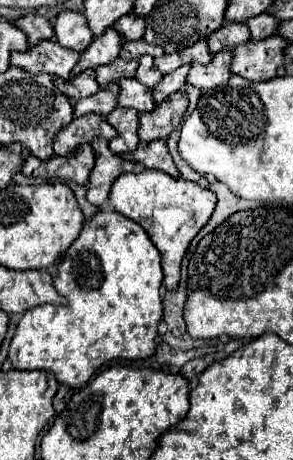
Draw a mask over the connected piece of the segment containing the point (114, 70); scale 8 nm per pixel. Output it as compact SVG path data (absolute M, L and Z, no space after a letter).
M115 59L115 63L107 63L103 67L97 67L97 83L101 87L109 85L111 81L119 81L123 77L135 77L139 61L125 61L125 59Z

